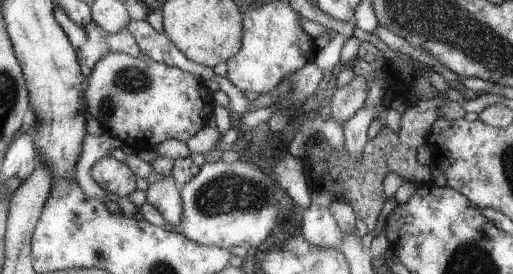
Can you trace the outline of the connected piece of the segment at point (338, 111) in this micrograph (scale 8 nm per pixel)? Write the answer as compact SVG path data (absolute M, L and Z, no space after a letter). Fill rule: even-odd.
M355 75L346 85L336 89L331 99L330 115L338 124L344 124L358 112L368 98L368 82Z

